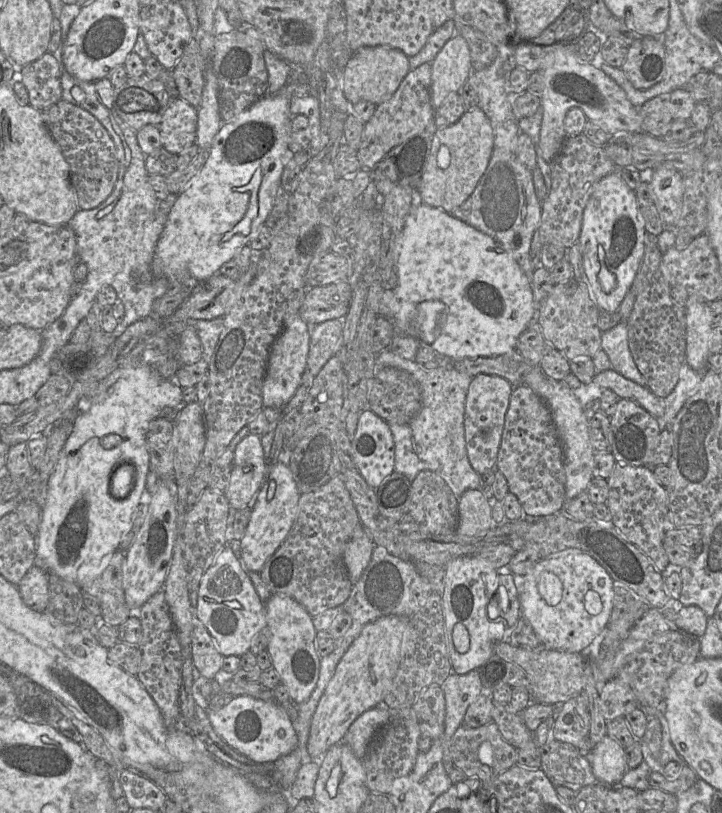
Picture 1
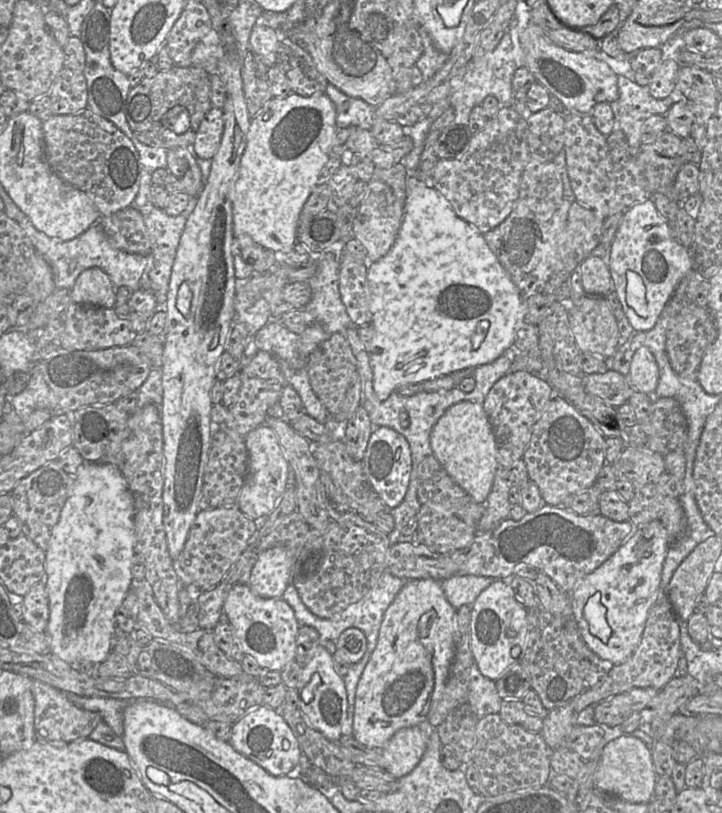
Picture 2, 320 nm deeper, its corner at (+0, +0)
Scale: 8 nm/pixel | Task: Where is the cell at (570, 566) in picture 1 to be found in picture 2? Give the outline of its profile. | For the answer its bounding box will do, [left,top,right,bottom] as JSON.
[568,520,669,664]

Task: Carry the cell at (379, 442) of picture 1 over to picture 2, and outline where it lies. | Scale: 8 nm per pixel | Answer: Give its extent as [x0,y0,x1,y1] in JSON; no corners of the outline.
[361,427,412,507]

